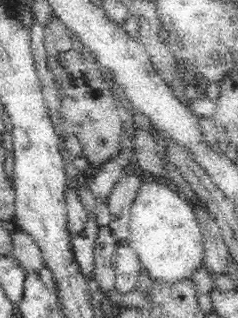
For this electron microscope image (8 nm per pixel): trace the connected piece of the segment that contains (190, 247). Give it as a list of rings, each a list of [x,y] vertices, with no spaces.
[[[149,179],[137,192],[129,220],[129,236],[124,240],[140,257],[140,264],[150,275],[150,278],[157,281],[177,283],[179,280],[191,278],[191,275],[201,267],[204,262],[204,236],[201,231],[201,224],[197,221],[197,214],[194,212],[190,201],[185,199],[176,188],[168,182]]]

